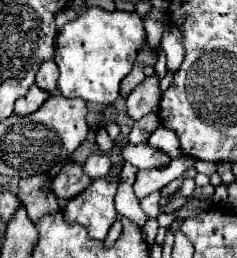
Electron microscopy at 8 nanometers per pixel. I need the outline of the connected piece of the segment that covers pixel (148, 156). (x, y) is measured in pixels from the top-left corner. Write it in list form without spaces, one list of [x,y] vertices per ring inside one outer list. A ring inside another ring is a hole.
[[[126,142],[120,146],[120,154],[122,158],[136,166],[136,168],[142,168],[142,170],[148,170],[148,168],[162,168],[170,162],[168,154],[164,154],[162,150],[158,148],[152,148],[150,144],[132,144],[132,142]]]

